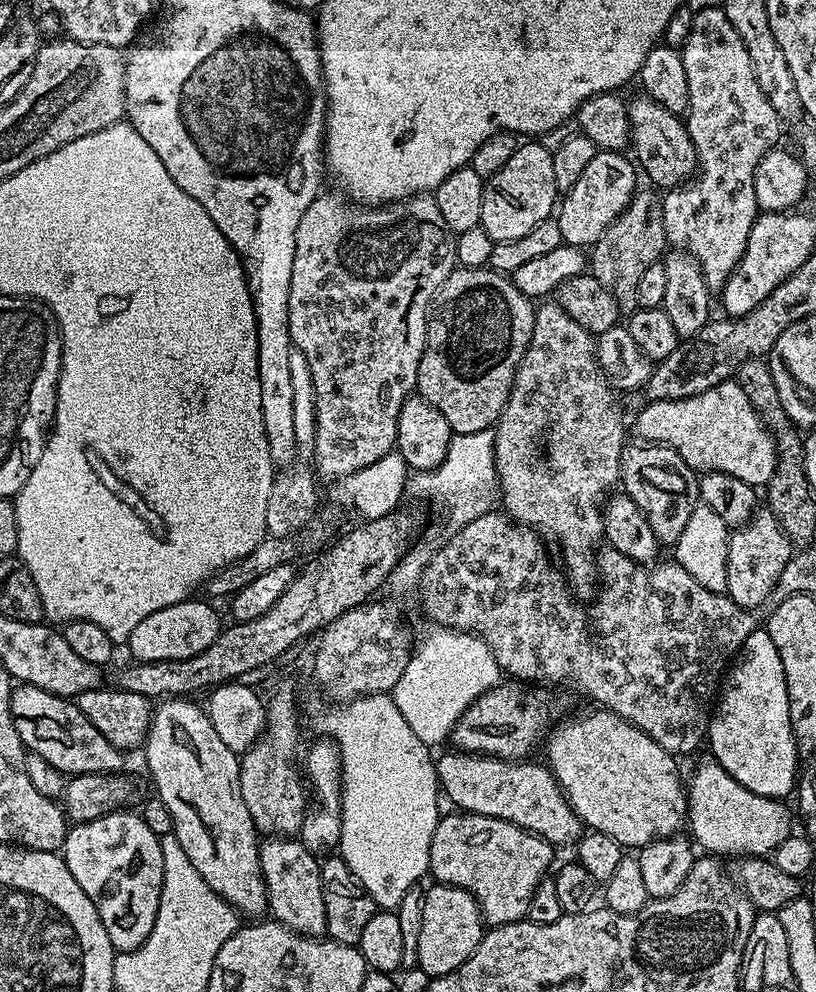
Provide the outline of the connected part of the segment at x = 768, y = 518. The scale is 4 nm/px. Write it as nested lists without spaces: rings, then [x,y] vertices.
[[[770,510],[757,511],[751,520],[739,525],[728,537],[726,595],[738,606],[759,610],[771,601],[778,578],[793,555],[794,545],[780,528],[775,514]]]

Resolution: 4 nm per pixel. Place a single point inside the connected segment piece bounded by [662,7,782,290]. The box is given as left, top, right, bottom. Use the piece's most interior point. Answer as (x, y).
(732, 125)

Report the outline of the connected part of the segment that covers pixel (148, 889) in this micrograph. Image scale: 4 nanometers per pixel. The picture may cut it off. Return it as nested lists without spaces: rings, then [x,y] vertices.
[[[121,810],[88,824],[69,827],[62,855],[70,874],[74,874],[74,882],[78,882],[86,898],[94,902],[98,918],[102,918],[102,926],[106,926],[106,934],[110,934],[113,949],[117,953],[138,950],[138,946],[150,938],[150,930],[154,930],[154,918],[158,918],[158,902],[162,898],[160,837],[154,834],[154,830],[150,830],[150,826],[146,826],[143,815],[136,813],[135,816],[132,810]]]

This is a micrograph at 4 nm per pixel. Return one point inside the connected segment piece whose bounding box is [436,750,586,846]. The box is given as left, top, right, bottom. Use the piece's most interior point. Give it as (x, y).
(527, 795)

